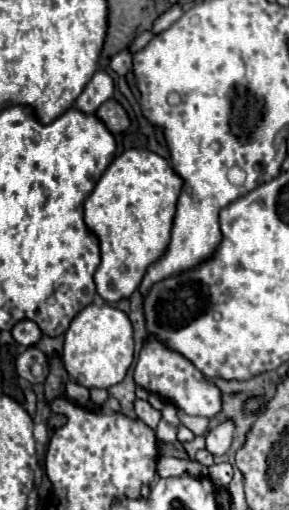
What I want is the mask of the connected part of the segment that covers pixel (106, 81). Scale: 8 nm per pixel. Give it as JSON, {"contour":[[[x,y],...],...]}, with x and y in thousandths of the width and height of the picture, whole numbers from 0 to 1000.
{"contour":[[[332,139],[311,163],[291,171],[263,198],[263,210],[291,222],[332,222],[332,214],[394,186],[394,155],[367,139]]]}

